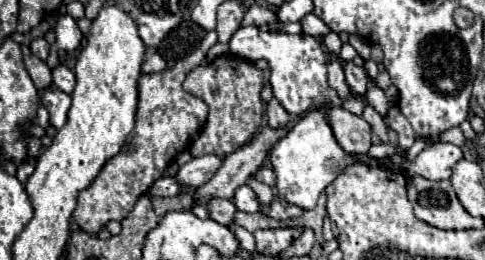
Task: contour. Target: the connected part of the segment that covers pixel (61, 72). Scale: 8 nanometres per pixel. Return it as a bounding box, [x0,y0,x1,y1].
[53,64,75,94]

